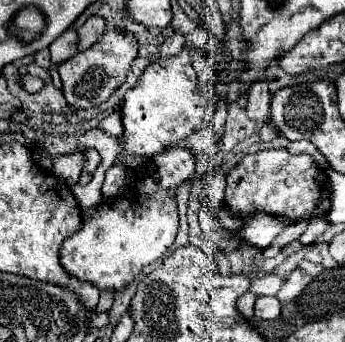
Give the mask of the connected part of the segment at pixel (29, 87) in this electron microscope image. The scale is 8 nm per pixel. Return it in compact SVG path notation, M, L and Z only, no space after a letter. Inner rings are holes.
M19 73L17 83L29 93L35 93L35 91L39 91L39 89L43 87L43 81L40 78L31 76L30 74L22 76L22 74Z

